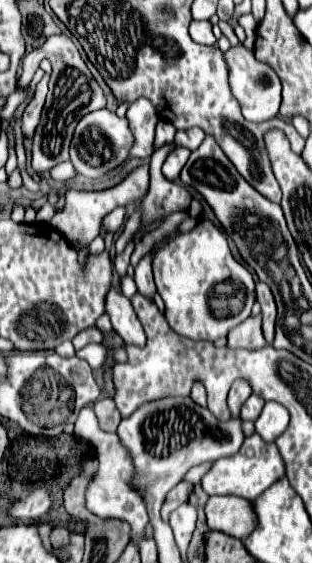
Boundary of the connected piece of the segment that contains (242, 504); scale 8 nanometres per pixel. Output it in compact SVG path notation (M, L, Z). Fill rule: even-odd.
M211 496L205 512L211 530L219 530L241 540L259 526L253 502L239 496Z

